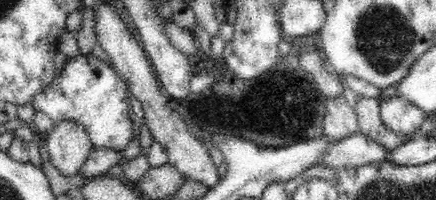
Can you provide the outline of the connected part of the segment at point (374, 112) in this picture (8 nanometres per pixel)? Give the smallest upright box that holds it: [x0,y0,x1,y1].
[338,77,404,150]

